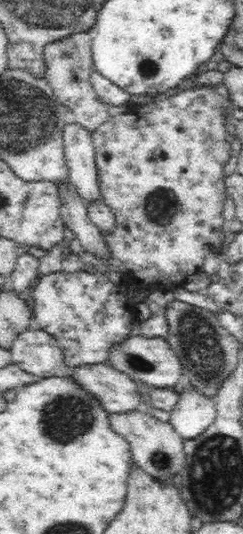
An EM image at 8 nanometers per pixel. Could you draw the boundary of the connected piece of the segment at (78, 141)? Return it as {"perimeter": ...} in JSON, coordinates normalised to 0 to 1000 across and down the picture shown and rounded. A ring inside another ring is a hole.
{"perimeter":[[[305,227],[259,238],[259,294],[288,343],[354,380],[416,371],[379,247]]]}

